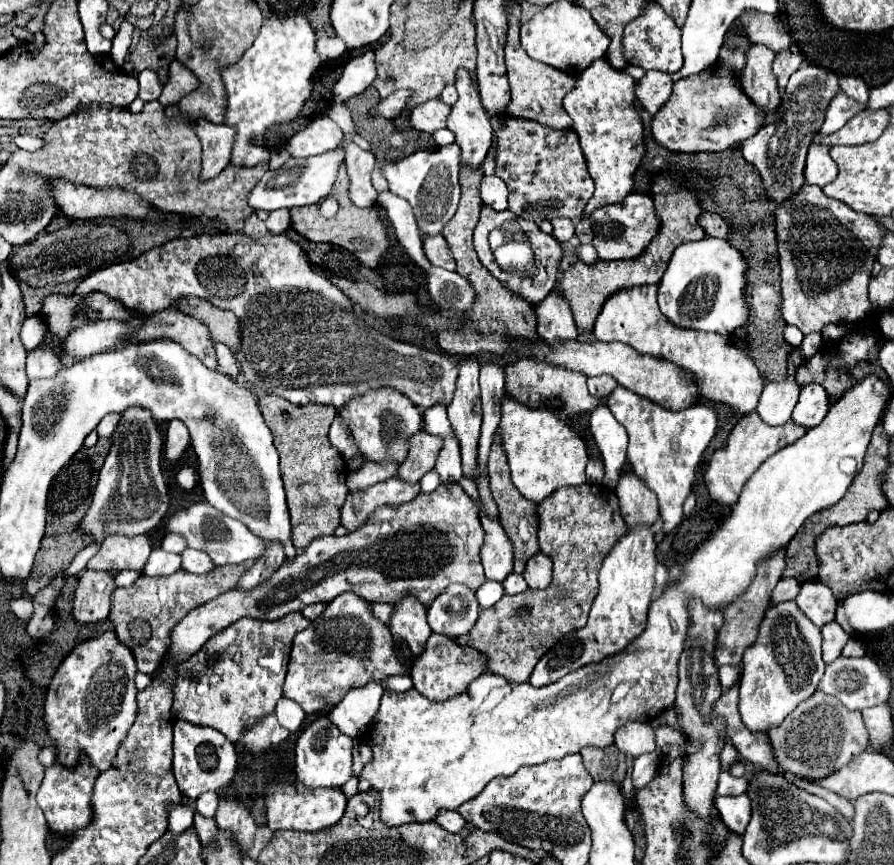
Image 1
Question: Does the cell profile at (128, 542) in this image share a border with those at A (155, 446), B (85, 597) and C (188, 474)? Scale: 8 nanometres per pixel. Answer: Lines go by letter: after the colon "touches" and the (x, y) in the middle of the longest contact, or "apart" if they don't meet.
A: touches (123, 534)
B: touches (101, 570)
C: apart

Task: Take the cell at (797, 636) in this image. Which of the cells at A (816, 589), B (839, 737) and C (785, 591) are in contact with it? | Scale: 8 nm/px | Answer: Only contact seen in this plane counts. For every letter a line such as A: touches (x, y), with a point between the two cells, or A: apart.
A: touches (806, 615)
B: touches (792, 711)
C: touches (782, 601)

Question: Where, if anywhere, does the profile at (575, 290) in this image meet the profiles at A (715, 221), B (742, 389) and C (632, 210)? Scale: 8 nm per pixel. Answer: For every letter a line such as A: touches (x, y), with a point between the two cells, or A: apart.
A: touches (700, 224)
B: touches (614, 293)
C: touches (648, 242)

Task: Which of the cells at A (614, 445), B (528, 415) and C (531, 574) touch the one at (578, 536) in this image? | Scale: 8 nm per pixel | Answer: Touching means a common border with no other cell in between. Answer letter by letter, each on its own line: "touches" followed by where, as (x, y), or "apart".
A: touches (607, 486)
B: touches (558, 488)
C: touches (551, 575)

